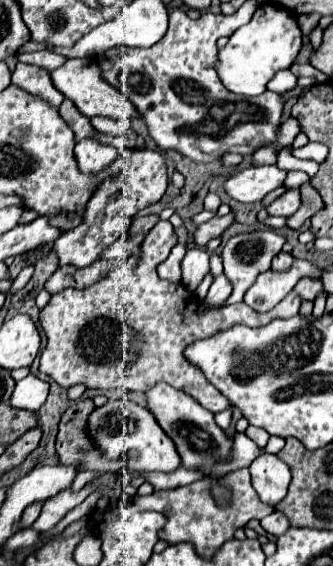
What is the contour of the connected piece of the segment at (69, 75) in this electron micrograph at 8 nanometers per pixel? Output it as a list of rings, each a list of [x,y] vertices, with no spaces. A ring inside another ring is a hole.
[[[69,59],[69,61],[65,61],[61,67],[51,71],[51,79],[53,79],[53,85],[65,97],[69,97],[77,105],[77,109],[89,119],[93,119],[95,115],[109,117],[109,119],[135,119],[135,117],[139,117],[139,111],[135,109],[135,105],[125,95],[121,95],[113,85],[103,81],[97,63],[93,63],[89,59]]]

